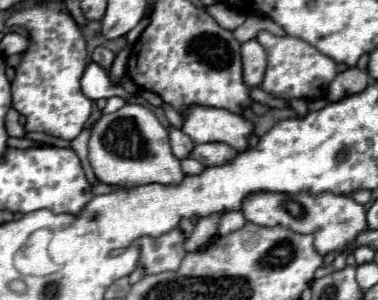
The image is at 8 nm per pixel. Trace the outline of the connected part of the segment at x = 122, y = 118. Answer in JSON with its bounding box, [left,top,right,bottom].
[90,103,184,187]

